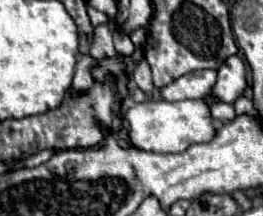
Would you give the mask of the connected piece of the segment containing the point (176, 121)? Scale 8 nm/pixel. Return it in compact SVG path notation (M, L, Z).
M149 100L149 102L141 102L129 108L125 118L131 124L129 138L133 146L141 150L149 150L149 152L161 152L161 154L183 152L191 144L211 142L217 134L215 120L205 100L181 100L181 102Z

